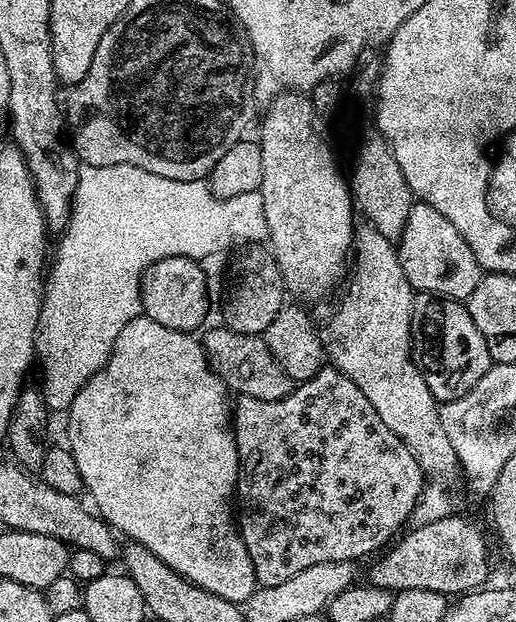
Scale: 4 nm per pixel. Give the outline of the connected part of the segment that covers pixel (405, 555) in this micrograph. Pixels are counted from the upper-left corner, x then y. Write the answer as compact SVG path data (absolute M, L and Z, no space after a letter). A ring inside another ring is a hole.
M450 515L443 519L435 519L435 523L410 528L376 558L378 561L369 569L368 584L388 589L394 595L402 593L405 589L464 595L482 588L489 577L489 545L485 542L484 535L471 522L457 516Z

